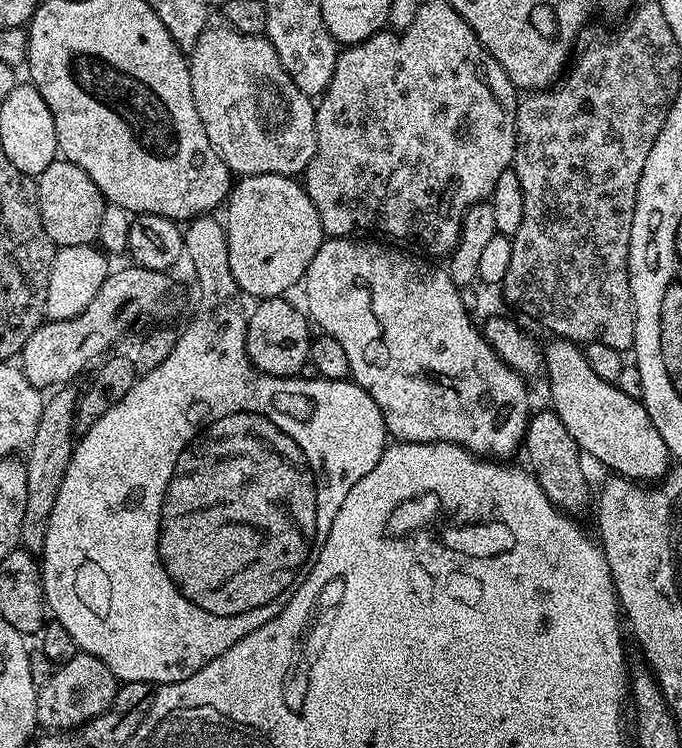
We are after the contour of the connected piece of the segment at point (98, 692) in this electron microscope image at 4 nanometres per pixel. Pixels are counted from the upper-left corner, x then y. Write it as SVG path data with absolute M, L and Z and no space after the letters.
M78 654L59 665L36 693L36 723L44 730L80 730L98 718L114 702L118 681L98 658Z

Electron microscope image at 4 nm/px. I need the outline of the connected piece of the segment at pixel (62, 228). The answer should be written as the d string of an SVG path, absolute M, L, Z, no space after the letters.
M58 158L50 162L46 170L42 170L36 180L36 193L42 214L42 226L46 226L46 234L50 234L57 248L97 243L106 201L98 186L94 186L90 174L86 174L86 170L69 160Z

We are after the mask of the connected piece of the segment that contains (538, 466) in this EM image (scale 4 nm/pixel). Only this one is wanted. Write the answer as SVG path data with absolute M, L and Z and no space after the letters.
M545 410L531 413L528 429L524 431L522 448L525 453L528 451L527 467L554 507L573 518L579 517L579 512L587 510L588 480L584 477L585 461L578 442L570 438L570 430L562 426L562 418L558 418L556 412Z

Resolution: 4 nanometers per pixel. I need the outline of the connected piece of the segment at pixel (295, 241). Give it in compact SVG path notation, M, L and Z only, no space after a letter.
M278 174L240 176L229 191L227 208L222 220L228 233L230 274L234 274L237 289L243 295L270 300L297 287L326 239L318 210L303 183Z

